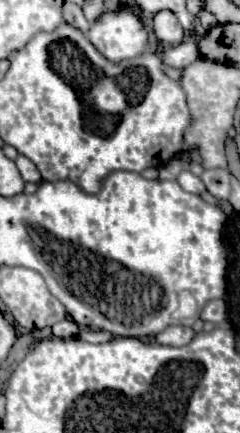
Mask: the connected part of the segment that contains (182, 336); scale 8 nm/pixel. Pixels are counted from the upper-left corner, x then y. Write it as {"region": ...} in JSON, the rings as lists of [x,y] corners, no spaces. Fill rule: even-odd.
{"region":[[[169,326],[157,336],[157,342],[165,346],[183,346],[183,344],[189,344],[193,336],[195,336],[195,330],[189,326]]]}

